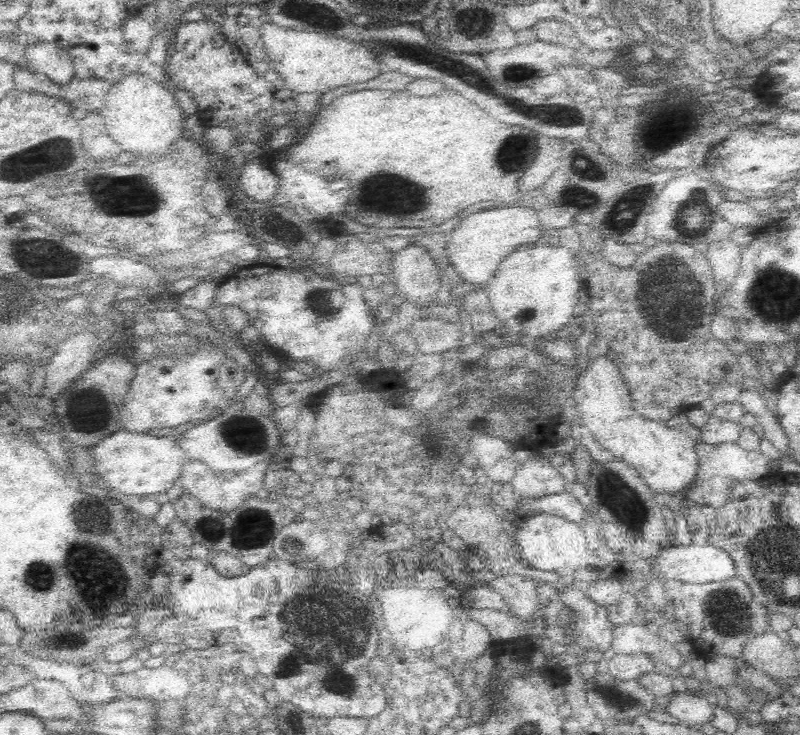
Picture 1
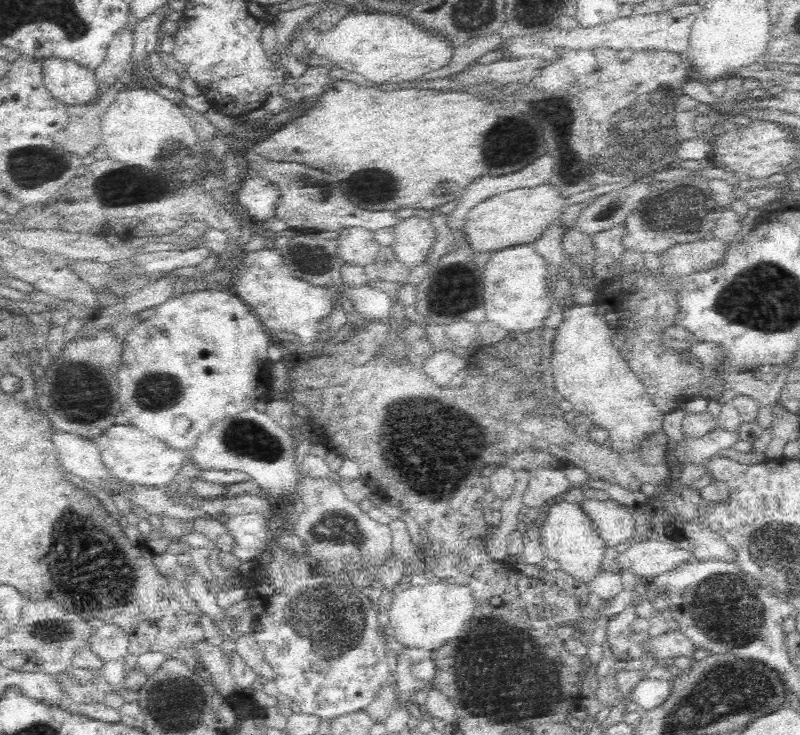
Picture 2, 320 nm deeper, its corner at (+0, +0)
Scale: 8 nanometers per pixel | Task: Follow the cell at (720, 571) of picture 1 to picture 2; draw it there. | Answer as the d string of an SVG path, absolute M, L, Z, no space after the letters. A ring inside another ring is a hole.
M653 536L630 546L615 560L620 570L629 568L636 576L644 575L651 579L684 564L688 560L688 552Z

